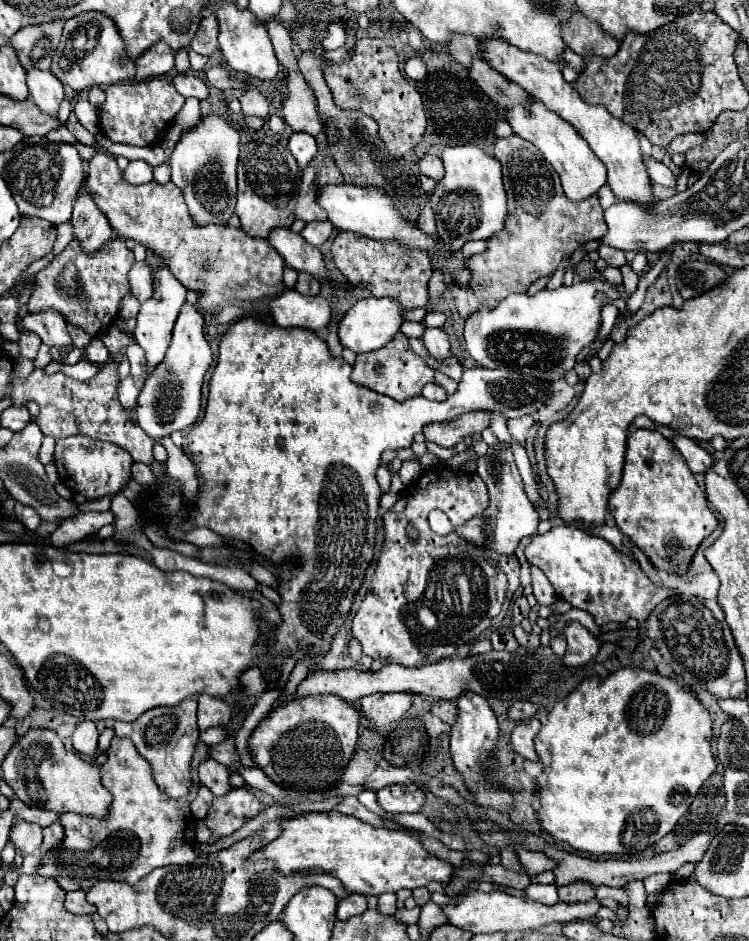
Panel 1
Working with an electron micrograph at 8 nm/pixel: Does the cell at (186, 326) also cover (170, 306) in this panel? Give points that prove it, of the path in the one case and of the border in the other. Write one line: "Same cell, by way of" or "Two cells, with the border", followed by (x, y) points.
Two cells, with the border (147, 375), (154, 372), (163, 362), (172, 341), (177, 317), (186, 302)

